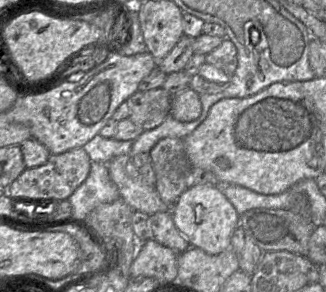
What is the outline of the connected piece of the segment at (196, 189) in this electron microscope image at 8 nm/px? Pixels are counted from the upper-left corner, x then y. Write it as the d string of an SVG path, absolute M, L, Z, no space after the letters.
M190 185L171 208L173 222L191 247L200 248L210 255L231 247L231 237L239 226L240 215L222 192L221 185Z

